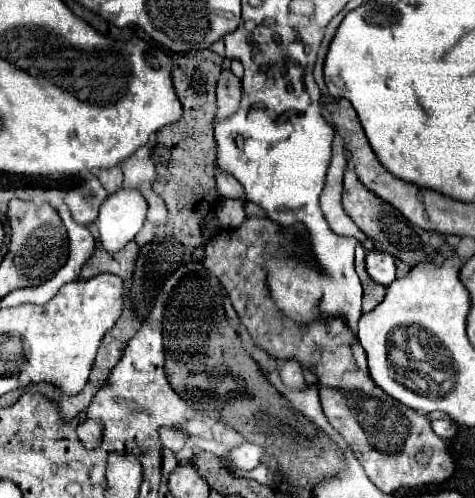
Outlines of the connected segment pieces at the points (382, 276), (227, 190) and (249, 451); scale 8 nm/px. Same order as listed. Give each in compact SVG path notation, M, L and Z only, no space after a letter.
M369 250L365 264L367 264L367 274L375 282L389 286L395 280L395 258L391 254L379 252L379 250Z
M217 172L217 188L221 192L223 198L237 198L237 200L245 200L245 190L243 184L233 178L231 174L225 172Z
M243 442L239 448L235 448L231 452L231 460L233 464L245 468L245 470L251 470L255 466L261 464L261 454L265 454L265 450L261 446L255 446L255 444L249 444L249 442Z

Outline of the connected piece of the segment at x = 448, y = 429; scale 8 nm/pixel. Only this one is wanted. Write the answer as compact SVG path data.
M433 420L431 424L433 424L435 434L441 436L441 438L445 438L445 440L447 440L447 438L453 438L455 432L457 432L457 426L455 426L451 420Z

